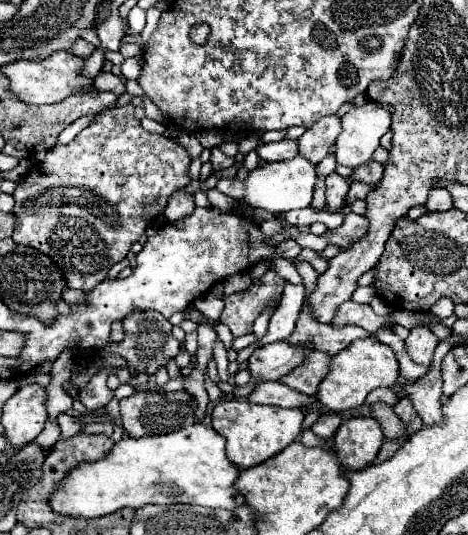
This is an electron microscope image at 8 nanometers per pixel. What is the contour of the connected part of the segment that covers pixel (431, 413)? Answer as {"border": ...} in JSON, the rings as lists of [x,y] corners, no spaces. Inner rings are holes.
{"border":[[[439,342],[435,348],[435,358],[425,376],[415,382],[407,382],[401,386],[403,394],[411,400],[413,408],[421,416],[423,424],[439,424],[441,422],[441,360],[451,350],[449,342]]]}

